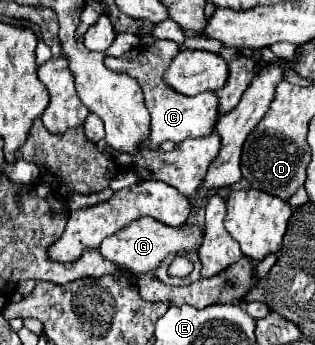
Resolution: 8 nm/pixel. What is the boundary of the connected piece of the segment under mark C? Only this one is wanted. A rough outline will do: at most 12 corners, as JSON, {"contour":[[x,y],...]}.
{"contour":[[173,41],[137,45],[105,67],[133,77],[151,113],[149,147],[209,135],[213,91],[165,87]]}

